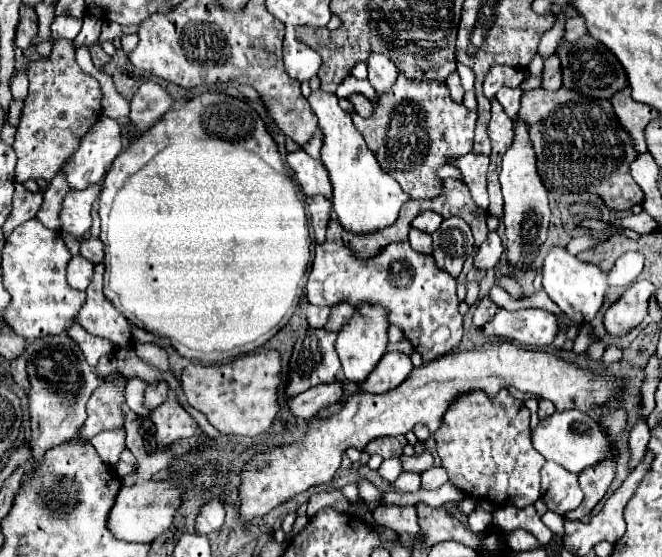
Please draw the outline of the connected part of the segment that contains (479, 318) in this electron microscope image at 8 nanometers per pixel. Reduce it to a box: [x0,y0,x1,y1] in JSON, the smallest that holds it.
[472,297,498,327]

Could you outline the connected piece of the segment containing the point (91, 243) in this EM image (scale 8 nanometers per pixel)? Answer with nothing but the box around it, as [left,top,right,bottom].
[80,237,104,265]

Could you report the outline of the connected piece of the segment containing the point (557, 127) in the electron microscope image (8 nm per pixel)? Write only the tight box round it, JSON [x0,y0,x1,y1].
[518,89,644,211]

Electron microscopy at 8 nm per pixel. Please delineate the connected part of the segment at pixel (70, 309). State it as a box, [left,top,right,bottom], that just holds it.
[2,219,86,341]

